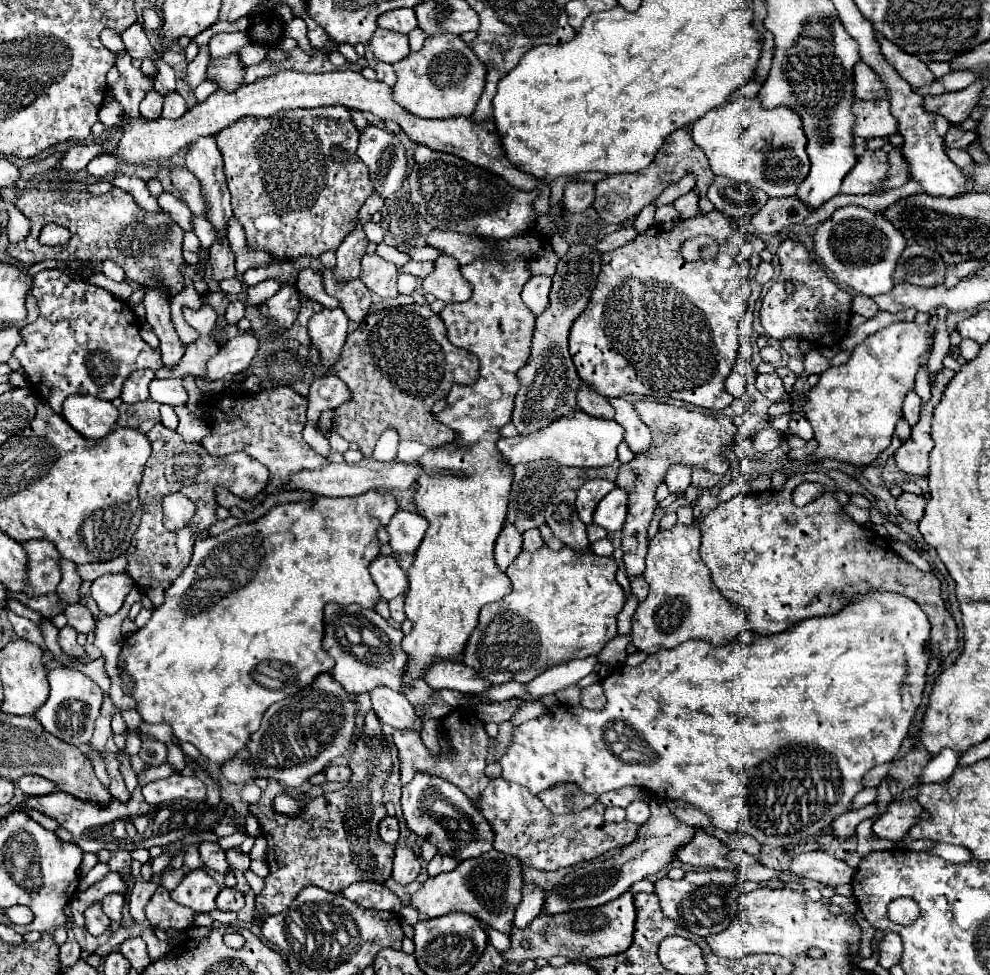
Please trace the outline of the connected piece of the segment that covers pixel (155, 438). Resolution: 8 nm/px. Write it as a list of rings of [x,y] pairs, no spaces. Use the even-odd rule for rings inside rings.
[[[162,422],[154,424],[146,436],[152,444],[152,454],[146,462],[142,484],[140,484],[140,502],[144,506],[144,516],[138,532],[134,534],[134,544],[130,544],[126,552],[126,560],[128,560],[126,574],[134,578],[136,586],[152,600],[156,608],[164,602],[164,592],[170,588],[174,578],[180,576],[186,564],[190,562],[192,548],[194,548],[194,542],[198,540],[198,534],[202,530],[208,530],[218,520],[216,486],[228,488],[234,496],[242,500],[252,500],[266,488],[268,472],[266,472],[266,466],[258,464],[254,458],[250,458],[244,452],[230,454],[224,458],[210,456],[200,444],[182,440],[182,436],[176,430],[166,428]],[[174,492],[188,496],[196,504],[196,514],[192,522],[178,532],[170,532],[162,524],[162,496],[174,494]]]

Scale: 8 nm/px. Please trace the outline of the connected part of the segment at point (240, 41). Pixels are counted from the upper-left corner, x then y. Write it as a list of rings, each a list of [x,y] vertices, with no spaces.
[[[249,29],[242,32],[219,33],[209,42],[209,50],[212,52],[212,58],[222,58],[230,56],[230,52],[238,52],[240,48],[250,42]]]

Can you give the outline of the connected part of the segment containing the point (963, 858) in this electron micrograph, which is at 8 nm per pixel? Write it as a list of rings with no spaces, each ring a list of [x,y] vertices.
[[[936,844],[930,848],[930,852],[942,856],[944,860],[950,860],[950,862],[970,862],[972,860],[972,854],[968,848],[954,846],[954,844]]]

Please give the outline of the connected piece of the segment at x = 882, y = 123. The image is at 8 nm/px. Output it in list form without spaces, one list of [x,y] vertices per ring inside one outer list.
[[[886,99],[858,100],[854,104],[856,126],[854,136],[870,140],[876,136],[892,136],[898,132],[897,120],[889,112],[890,103]]]

